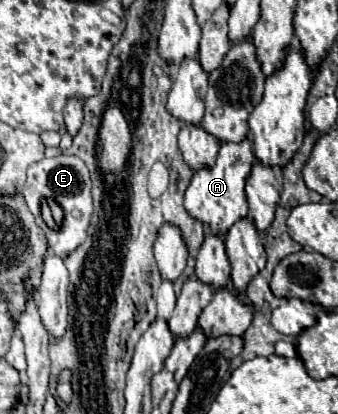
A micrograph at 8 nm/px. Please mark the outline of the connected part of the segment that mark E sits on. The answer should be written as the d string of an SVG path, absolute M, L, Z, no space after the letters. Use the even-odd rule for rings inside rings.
M58 155L52 159L42 159L34 165L28 167L28 177L22 189L22 195L28 203L30 213L36 217L36 225L44 231L46 239L48 239L48 251L56 253L58 257L66 259L68 253L72 253L80 243L86 241L86 231L90 225L90 215L92 215L92 181L88 175L88 167L84 165L84 161L76 155ZM52 197L64 211L64 221L62 227L52 231L50 227L46 227L44 219L40 217L40 201Z

